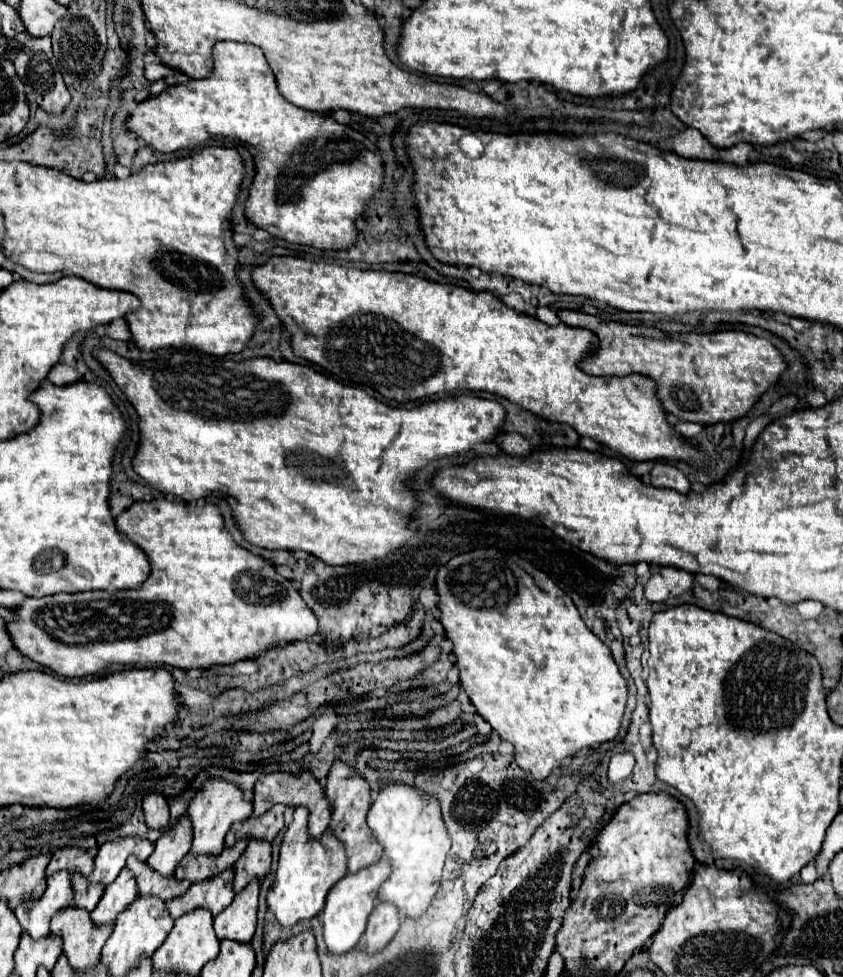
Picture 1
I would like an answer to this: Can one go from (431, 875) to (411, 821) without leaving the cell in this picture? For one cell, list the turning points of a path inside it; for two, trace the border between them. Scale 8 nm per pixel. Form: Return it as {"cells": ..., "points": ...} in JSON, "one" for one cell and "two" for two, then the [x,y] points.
{"cells":"one","points":[[411,840]]}

